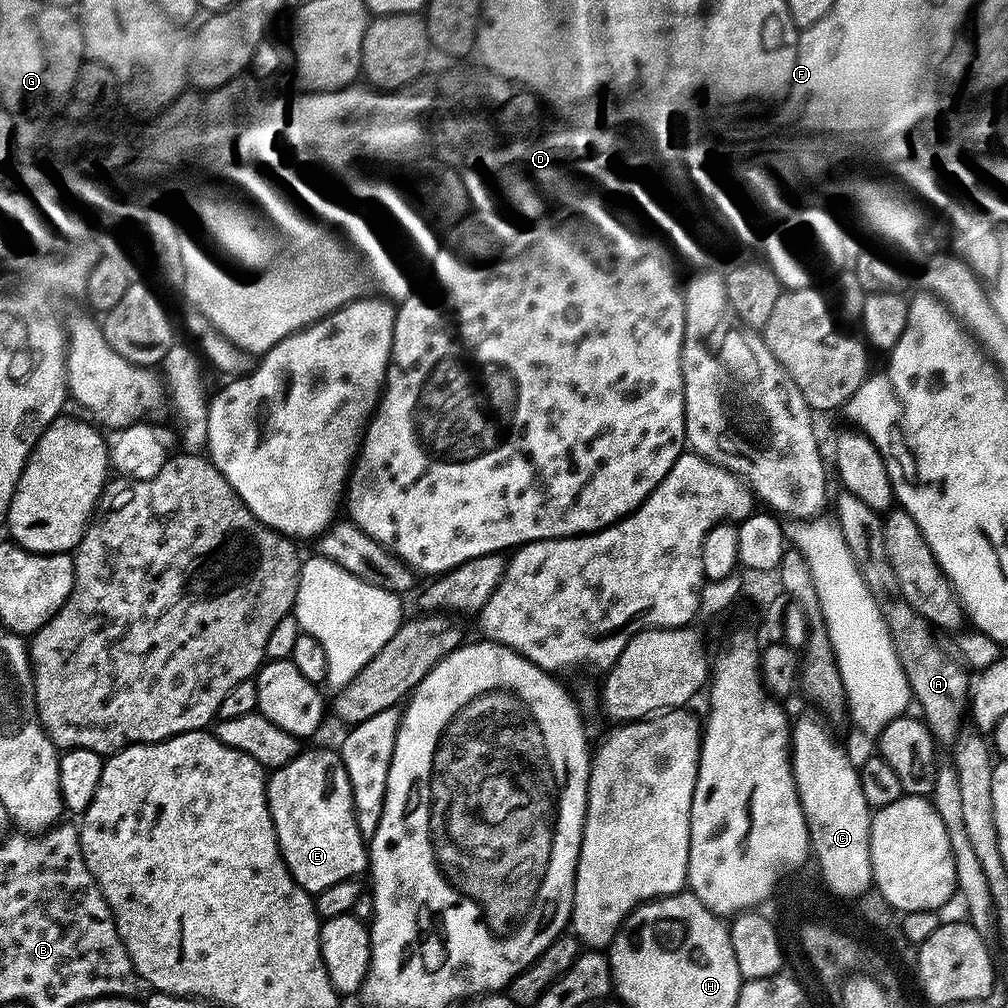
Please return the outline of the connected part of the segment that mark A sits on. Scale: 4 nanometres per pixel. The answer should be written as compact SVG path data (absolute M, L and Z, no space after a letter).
M849 492L838 502L833 503L831 509L834 534L841 546L850 550L852 563L860 571L862 582L866 582L882 618L886 622L886 630L890 634L896 657L904 671L907 691L910 693L911 699L913 696L917 706L920 707L921 713L919 712L919 715L928 725L928 730L937 745L955 745L961 735L960 719L963 716L965 719L966 705L970 700L969 673L951 655L948 657L940 649L933 625L929 624L923 616L918 615L890 587L890 573L888 562L884 558L884 549L878 546L877 541L876 544L872 541L872 527L875 524L877 527L878 524L877 513L866 507L858 498L854 498Z

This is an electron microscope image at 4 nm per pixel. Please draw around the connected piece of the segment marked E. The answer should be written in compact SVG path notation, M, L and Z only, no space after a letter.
M309 751L307 756L271 777L268 797L280 853L298 886L305 888L309 894L315 894L321 888L329 888L332 884L356 882L359 876L361 879L367 873L366 836L360 830L354 790L350 786L350 778L346 778L346 770L339 755Z

